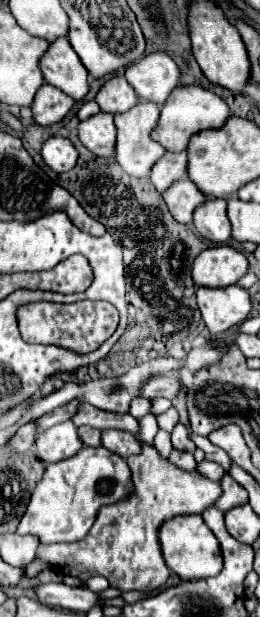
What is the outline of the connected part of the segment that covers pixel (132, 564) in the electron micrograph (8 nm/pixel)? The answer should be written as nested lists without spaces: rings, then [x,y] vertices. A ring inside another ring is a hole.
[[[142,442],[142,452],[132,454],[128,460],[132,470],[134,490],[120,502],[102,506],[96,522],[84,540],[72,544],[40,544],[36,558],[48,562],[64,576],[78,576],[82,580],[104,576],[112,588],[122,592],[140,590],[154,592],[162,588],[170,570],[160,554],[158,528],[164,520],[176,514],[200,514],[220,496],[220,484],[204,478],[196,470],[184,470],[162,458],[158,450]]]

